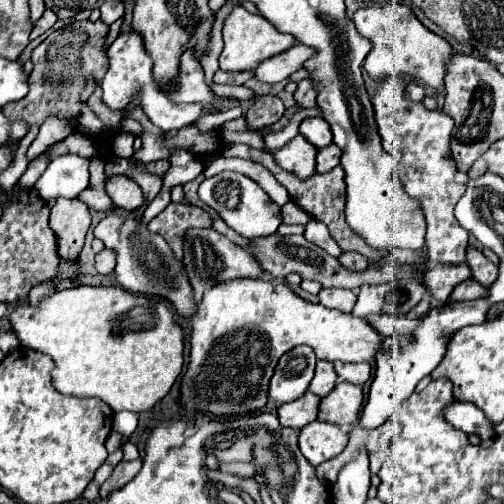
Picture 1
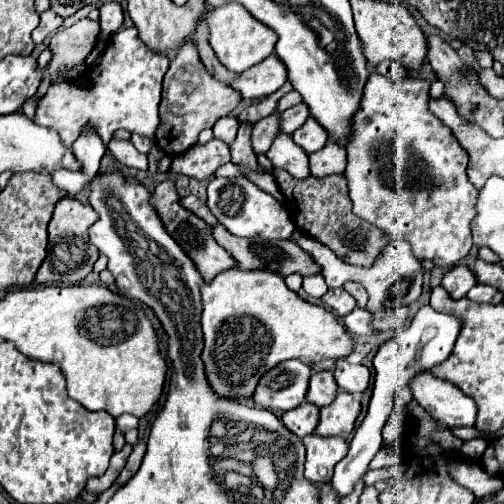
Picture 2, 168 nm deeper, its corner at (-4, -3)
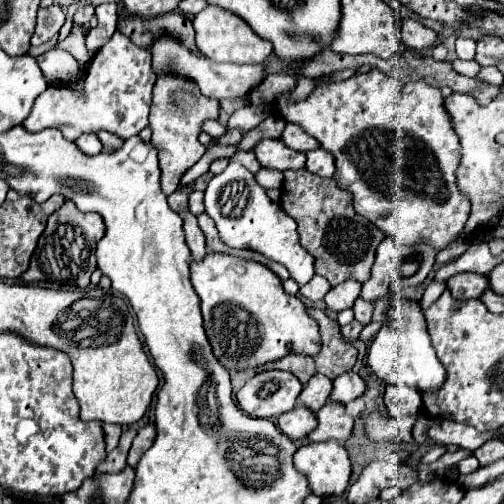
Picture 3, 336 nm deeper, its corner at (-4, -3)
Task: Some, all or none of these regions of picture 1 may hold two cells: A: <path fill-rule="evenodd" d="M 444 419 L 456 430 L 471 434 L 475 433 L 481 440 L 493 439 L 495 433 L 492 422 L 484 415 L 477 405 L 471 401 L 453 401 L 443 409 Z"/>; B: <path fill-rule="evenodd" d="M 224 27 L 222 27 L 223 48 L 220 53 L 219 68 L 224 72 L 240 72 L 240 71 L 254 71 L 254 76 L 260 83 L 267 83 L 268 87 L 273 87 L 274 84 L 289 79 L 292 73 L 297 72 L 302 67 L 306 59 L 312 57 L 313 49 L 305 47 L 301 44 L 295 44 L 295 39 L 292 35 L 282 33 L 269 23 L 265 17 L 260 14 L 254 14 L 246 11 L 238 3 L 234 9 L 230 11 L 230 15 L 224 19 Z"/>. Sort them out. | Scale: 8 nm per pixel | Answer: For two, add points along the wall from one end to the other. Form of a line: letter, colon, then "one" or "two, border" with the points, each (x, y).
A: one
B: two, border (295, 44), (265, 58), (252, 70)

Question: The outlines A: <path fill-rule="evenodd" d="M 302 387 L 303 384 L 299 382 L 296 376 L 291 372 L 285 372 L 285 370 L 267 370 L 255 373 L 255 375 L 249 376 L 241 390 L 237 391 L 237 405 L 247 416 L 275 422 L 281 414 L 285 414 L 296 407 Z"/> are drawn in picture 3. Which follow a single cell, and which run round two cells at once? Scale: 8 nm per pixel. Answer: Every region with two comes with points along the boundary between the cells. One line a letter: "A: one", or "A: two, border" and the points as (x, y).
A: one

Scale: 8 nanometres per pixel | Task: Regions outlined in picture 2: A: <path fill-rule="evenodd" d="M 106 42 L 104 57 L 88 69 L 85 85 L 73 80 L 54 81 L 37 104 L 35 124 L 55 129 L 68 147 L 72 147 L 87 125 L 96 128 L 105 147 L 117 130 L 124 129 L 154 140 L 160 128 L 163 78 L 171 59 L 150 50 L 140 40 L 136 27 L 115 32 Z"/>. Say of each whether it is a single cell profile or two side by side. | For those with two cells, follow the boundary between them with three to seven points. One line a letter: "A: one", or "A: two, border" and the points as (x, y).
A: one

